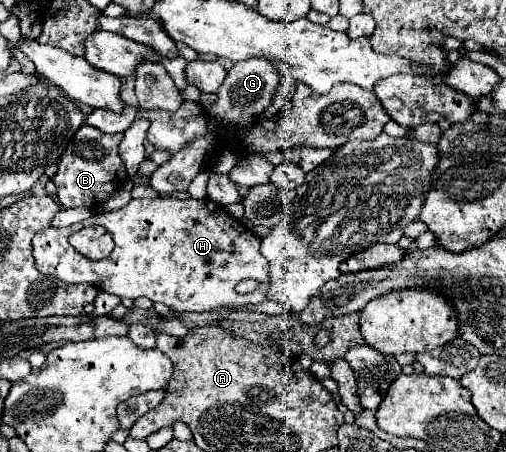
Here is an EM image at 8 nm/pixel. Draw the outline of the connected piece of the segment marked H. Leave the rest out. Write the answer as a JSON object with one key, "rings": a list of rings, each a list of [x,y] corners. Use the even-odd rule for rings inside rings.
{"rings":[[[132,199],[122,209],[92,215],[70,227],[48,227],[36,233],[32,255],[42,275],[66,285],[90,283],[122,299],[148,297],[178,313],[260,305],[268,299],[270,289],[268,261],[260,255],[260,237],[208,199]],[[90,225],[106,227],[114,239],[114,251],[96,263],[84,263],[84,257],[68,243],[70,233]],[[242,279],[258,279],[260,287],[254,293],[240,295],[236,285]]]}

